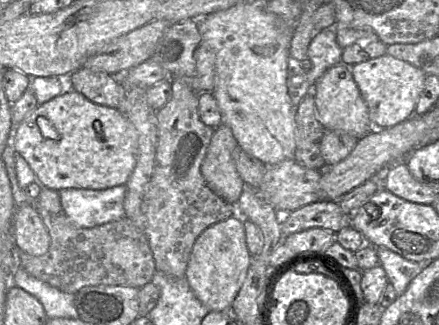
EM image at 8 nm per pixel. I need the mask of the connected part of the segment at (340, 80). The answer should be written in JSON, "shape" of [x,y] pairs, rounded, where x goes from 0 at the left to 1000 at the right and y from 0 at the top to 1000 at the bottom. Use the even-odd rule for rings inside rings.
{"shape":[[[777,191],[745,212],[711,277],[724,369],[740,400],[772,400],[820,428],[852,400],[838,329],[804,246],[800,203]]]}

